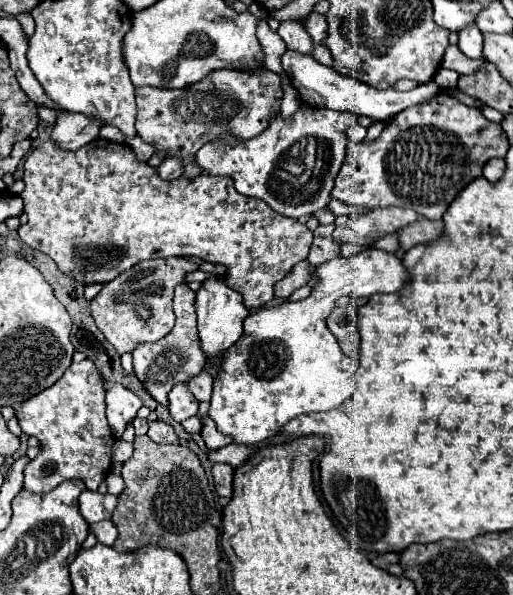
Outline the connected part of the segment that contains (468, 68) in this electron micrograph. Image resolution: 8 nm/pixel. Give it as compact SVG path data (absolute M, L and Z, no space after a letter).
M450 45L446 49L446 55L442 58L441 67L452 69L460 73L460 75L472 75L474 71L478 71L478 67L484 63L486 59L470 59L461 51L458 51L456 45Z

